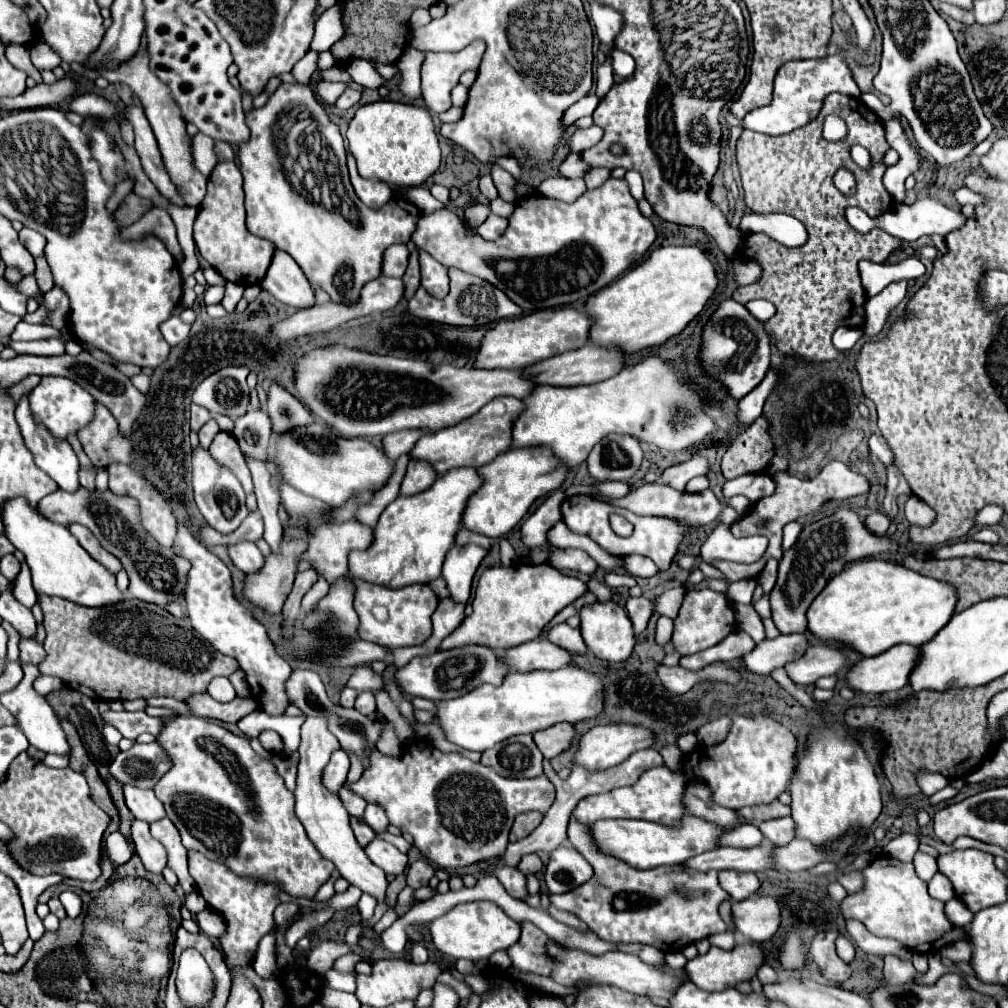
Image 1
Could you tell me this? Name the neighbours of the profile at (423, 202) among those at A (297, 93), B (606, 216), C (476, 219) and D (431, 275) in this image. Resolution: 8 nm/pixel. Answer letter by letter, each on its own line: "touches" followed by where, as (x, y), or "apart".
A: touches (412, 202)
B: touches (434, 211)
C: apart
D: apart

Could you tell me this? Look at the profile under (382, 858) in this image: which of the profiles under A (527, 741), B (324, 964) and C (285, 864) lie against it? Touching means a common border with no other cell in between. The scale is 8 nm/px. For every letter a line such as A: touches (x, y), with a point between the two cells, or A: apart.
A: apart
B: apart
C: apart

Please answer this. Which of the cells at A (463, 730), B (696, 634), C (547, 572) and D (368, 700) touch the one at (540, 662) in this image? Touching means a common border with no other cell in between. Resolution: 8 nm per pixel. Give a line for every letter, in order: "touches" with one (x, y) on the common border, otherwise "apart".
A: touches (539, 669)
B: apart
C: touches (519, 644)
D: apart

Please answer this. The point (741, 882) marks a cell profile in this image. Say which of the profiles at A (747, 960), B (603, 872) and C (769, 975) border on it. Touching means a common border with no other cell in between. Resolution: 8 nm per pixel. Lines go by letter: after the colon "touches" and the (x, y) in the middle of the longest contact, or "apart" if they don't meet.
A: apart
B: touches (721, 886)
C: apart

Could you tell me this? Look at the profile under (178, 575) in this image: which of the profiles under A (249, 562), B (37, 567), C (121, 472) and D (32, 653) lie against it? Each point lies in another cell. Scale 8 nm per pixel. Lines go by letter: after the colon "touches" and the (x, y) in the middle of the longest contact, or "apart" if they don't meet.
A: apart
B: touches (48, 518)
C: touches (138, 519)
D: apart

